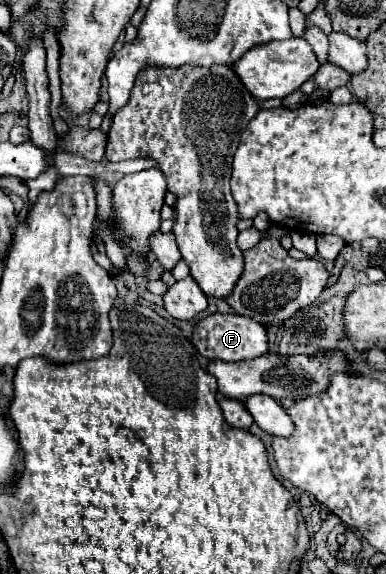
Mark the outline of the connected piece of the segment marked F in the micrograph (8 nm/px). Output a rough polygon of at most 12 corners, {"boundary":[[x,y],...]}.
{"boundary":[[210,314],[192,344],[208,360],[240,362],[268,352],[264,324]]}

